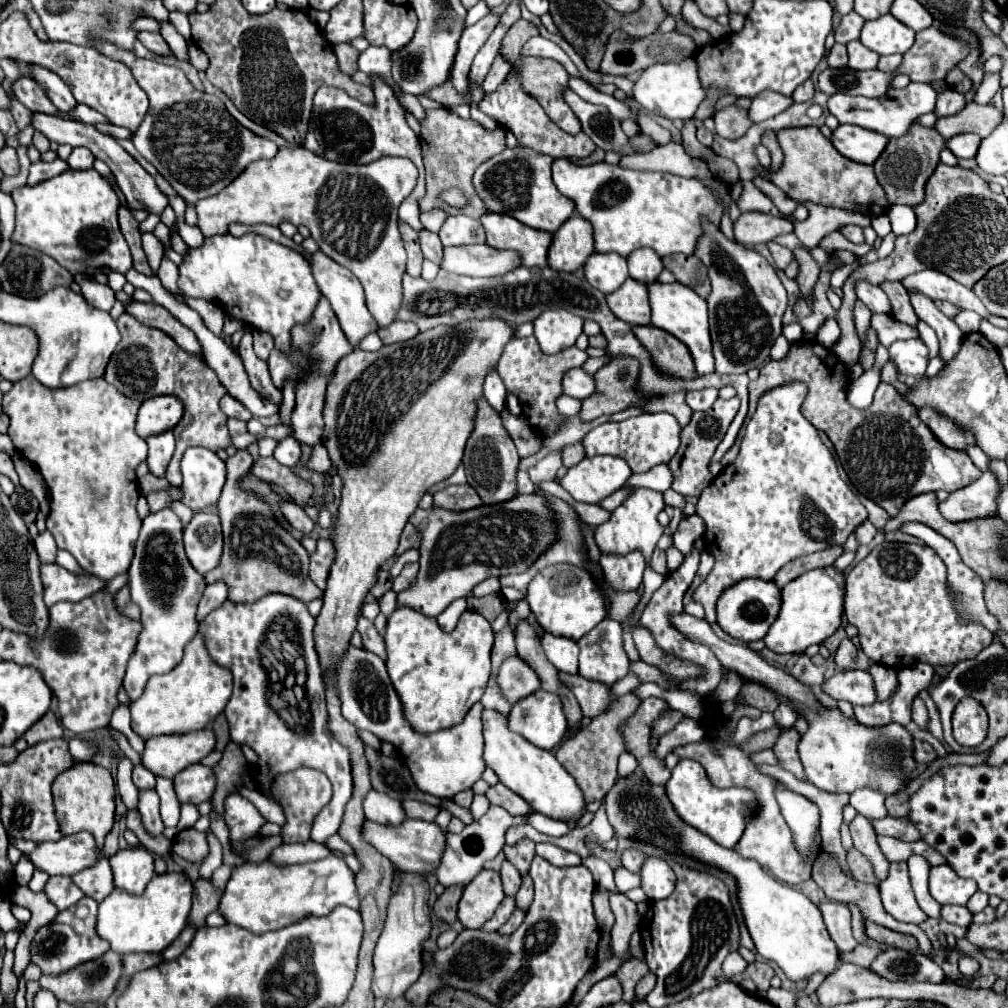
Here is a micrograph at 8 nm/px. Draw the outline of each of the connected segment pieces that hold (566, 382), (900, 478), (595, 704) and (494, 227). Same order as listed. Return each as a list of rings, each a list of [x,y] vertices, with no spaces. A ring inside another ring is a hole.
[[[572,368],[562,378],[562,390],[568,396],[584,400],[594,392],[594,378],[586,374],[582,368]]]
[[[810,340],[794,342],[786,358],[770,360],[760,370],[758,380],[750,382],[750,410],[754,410],[758,394],[792,380],[808,384],[802,414],[832,440],[850,482],[860,494],[874,500],[890,516],[896,516],[908,498],[934,490],[954,492],[982,474],[964,450],[944,446],[920,420],[918,408],[904,402],[894,386],[882,382],[868,408],[854,408],[848,402],[850,370],[836,358],[836,354],[832,354],[832,350]],[[936,468],[946,468],[946,480],[936,474]]]
[[[558,672],[558,676],[572,690],[586,718],[594,718],[596,714],[602,714],[610,706],[608,686],[600,686],[600,682],[588,682],[586,678],[580,678],[580,674],[572,676],[572,674]]]
[[[484,214],[480,222],[486,230],[488,246],[496,250],[514,250],[520,256],[520,266],[546,266],[546,252],[552,242],[550,234],[532,230],[508,214]]]

